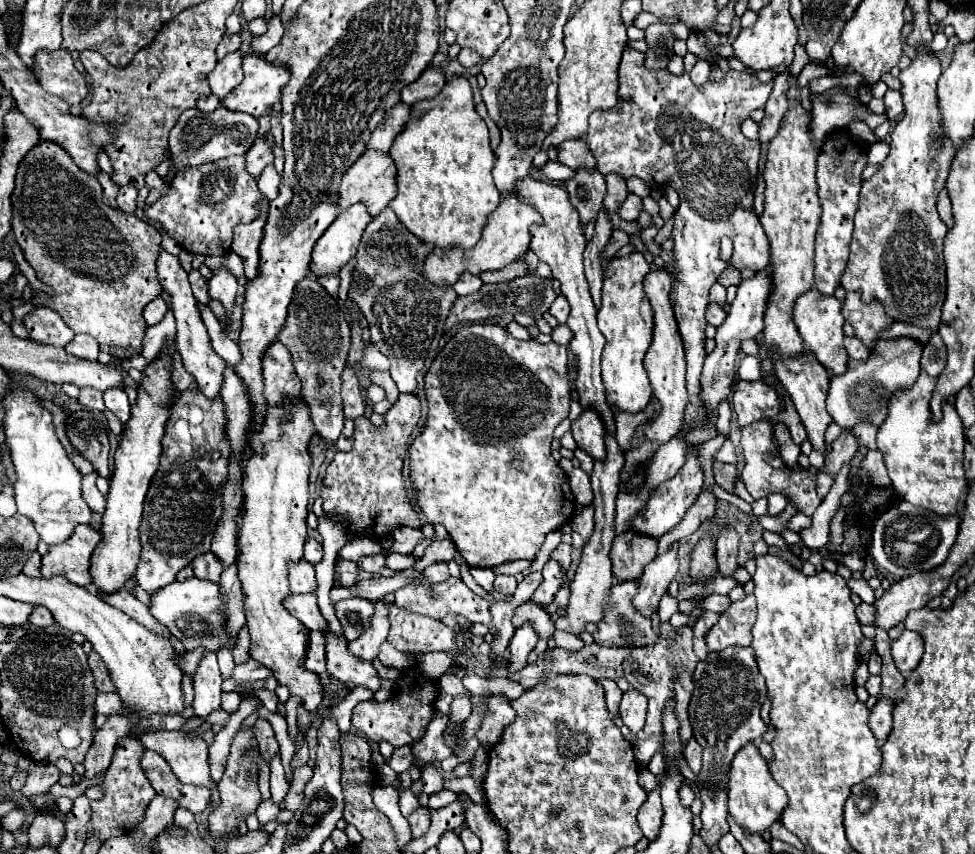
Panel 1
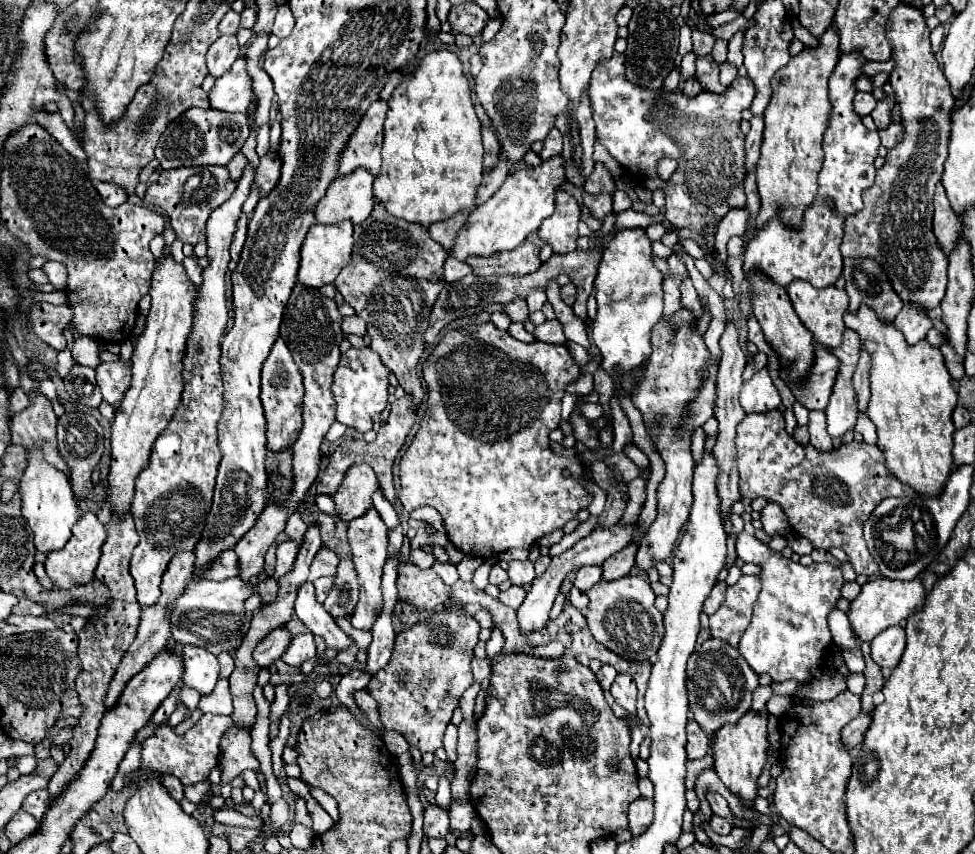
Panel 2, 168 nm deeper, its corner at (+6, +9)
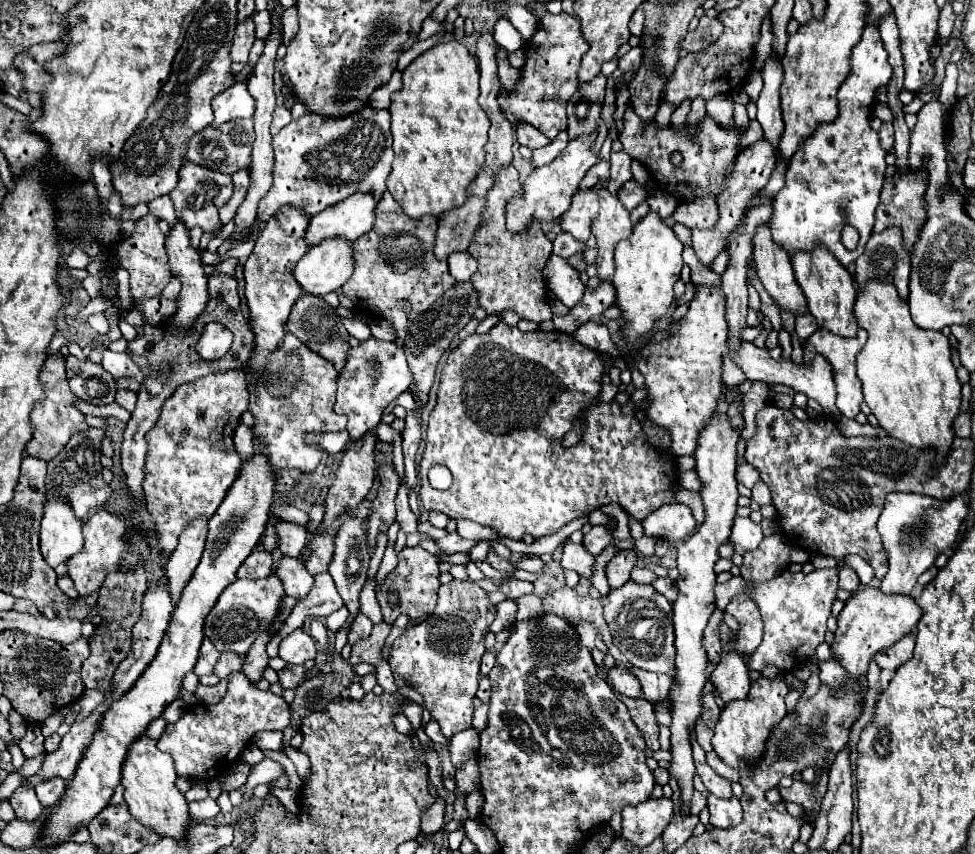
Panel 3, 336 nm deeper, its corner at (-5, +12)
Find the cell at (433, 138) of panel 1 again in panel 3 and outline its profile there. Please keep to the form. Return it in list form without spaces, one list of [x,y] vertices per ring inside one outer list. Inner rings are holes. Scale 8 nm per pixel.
[[[456,40],[436,44],[420,54],[402,72],[402,90],[392,96],[392,136],[394,136],[394,164],[388,176],[388,192],[402,206],[410,218],[424,214],[440,216],[452,208],[460,208],[468,200],[468,186],[484,168],[486,142],[490,118],[478,104],[478,66],[468,48]]]

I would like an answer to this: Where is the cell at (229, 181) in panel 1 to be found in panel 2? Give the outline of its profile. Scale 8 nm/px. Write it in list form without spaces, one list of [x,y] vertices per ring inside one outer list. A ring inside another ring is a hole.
[[[179,167],[161,171],[157,183],[153,183],[147,189],[145,203],[153,203],[163,207],[163,211],[169,215],[169,223],[175,229],[177,237],[183,243],[199,243],[205,241],[205,225],[213,209],[217,209],[225,199],[229,199],[235,191],[237,183],[229,179],[229,173],[225,167]]]

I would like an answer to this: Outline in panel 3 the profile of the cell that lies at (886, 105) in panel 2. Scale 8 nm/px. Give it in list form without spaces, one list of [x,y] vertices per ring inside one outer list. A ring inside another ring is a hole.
[[[890,122],[882,124],[882,128],[880,128],[880,144],[884,150],[890,150],[894,146],[894,128]]]

